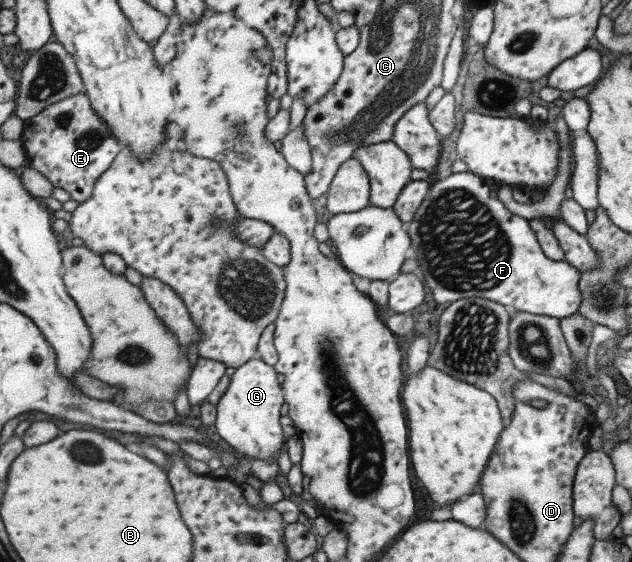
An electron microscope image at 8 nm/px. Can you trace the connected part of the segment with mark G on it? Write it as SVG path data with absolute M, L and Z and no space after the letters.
M251 358L238 366L230 376L225 392L216 404L213 428L238 454L266 460L276 458L283 440L279 425L284 396L277 381L277 372L259 358Z

